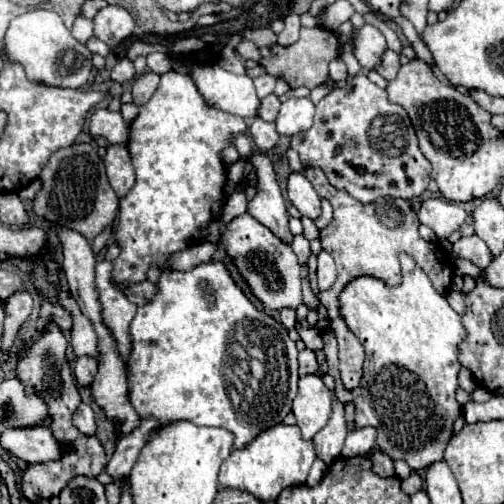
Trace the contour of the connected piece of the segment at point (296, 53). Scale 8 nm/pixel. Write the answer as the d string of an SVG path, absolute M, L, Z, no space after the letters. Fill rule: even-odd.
M316 26L314 28L302 28L300 30L300 40L296 44L292 44L288 48L282 48L282 46L276 44L274 50L276 50L276 56L274 58L262 58L260 56L260 50L252 42L240 42L238 48L236 48L236 52L242 58L246 58L246 60L252 58L258 64L262 64L268 70L268 74L286 80L292 90L296 90L300 86L306 86L306 88L312 90L312 88L320 86L320 84L324 84L328 80L328 64L330 64L330 60L338 58L338 52L340 52L336 34L332 30L316 28Z

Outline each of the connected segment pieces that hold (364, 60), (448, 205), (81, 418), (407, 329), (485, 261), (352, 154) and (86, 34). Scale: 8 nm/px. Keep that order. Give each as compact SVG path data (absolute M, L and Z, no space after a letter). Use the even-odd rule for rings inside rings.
M366 24L354 34L354 56L364 70L374 70L376 64L380 64L384 52L386 38L378 28Z
M430 198L422 202L418 218L420 218L420 224L426 224L428 228L434 230L438 242L444 242L454 230L462 226L468 214L456 202L450 202L444 198Z
M82 402L78 406L78 410L74 412L74 426L82 432L82 434L94 434L96 432L96 422L94 422L94 412L92 408Z
M400 256L402 262L402 284L388 288L382 280L372 276L360 276L352 280L340 294L340 312L348 328L362 340L366 350L362 386L352 390L356 404L354 428L372 426L378 432L378 446L392 460L406 460L410 468L428 468L432 462L442 460L444 448L452 436L452 426L460 416L462 408L456 402L458 390L458 344L466 338L460 314L456 314L446 298L442 298L426 272L408 256Z
M468 236L468 238L460 238L458 242L452 244L452 256L454 258L466 258L472 260L472 264L476 264L478 268L488 268L488 264L492 262L492 252L488 250L486 242L482 238Z
M364 74L350 76L342 88L326 94L316 106L312 128L292 136L290 148L300 154L304 166L322 168L334 188L346 190L362 204L370 204L380 196L410 200L420 196L430 182L432 166L418 148L418 138L406 110L398 104L392 104L386 96L386 90L372 84Z
M80 16L76 22L74 22L74 28L72 28L72 34L78 42L86 44L86 40L92 36L92 20L90 18L84 18Z

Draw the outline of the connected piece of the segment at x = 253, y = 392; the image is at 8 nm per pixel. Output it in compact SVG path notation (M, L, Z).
M210 260L210 262L204 262L204 264L196 266L190 272L162 274L160 280L158 280L158 294L154 296L154 300L150 304L144 304L144 306L138 308L130 330L132 330L132 340L134 340L134 350L132 350L132 356L128 360L128 364L130 364L128 378L130 378L130 394L132 394L130 402L142 418L154 416L156 420L160 420L164 424L178 422L178 420L188 420L196 426L220 426L220 428L226 428L234 434L234 448L244 448L260 432L280 424L284 420L284 416L292 410L292 400L298 392L298 362L296 362L298 350L296 350L296 344L288 338L288 332L280 322L276 322L272 316L260 312L242 294L242 290L234 284L230 272L226 270L226 266L222 262Z

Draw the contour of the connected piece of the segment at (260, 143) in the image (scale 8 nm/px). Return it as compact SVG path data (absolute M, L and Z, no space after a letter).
M254 118L252 126L250 126L250 134L252 134L252 138L260 150L270 150L280 138L280 134L276 132L276 124L266 122L262 118Z

